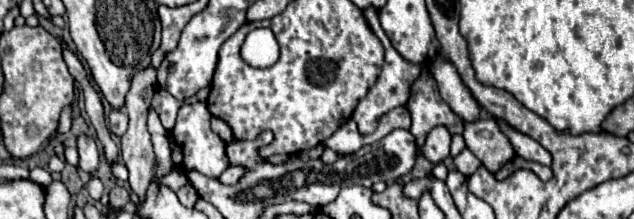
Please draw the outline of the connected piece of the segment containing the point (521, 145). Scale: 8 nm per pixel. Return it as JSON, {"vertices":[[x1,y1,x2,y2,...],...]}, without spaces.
{"vertices":[[498,122,498,124,502,128,502,132,512,140,512,146,516,148,518,156,522,156,526,160,532,160,532,162,538,162,538,164,544,164,544,166,552,164,552,156,536,140,532,140,530,136,526,136,526,134,514,130,514,128,510,128,504,122]]}

